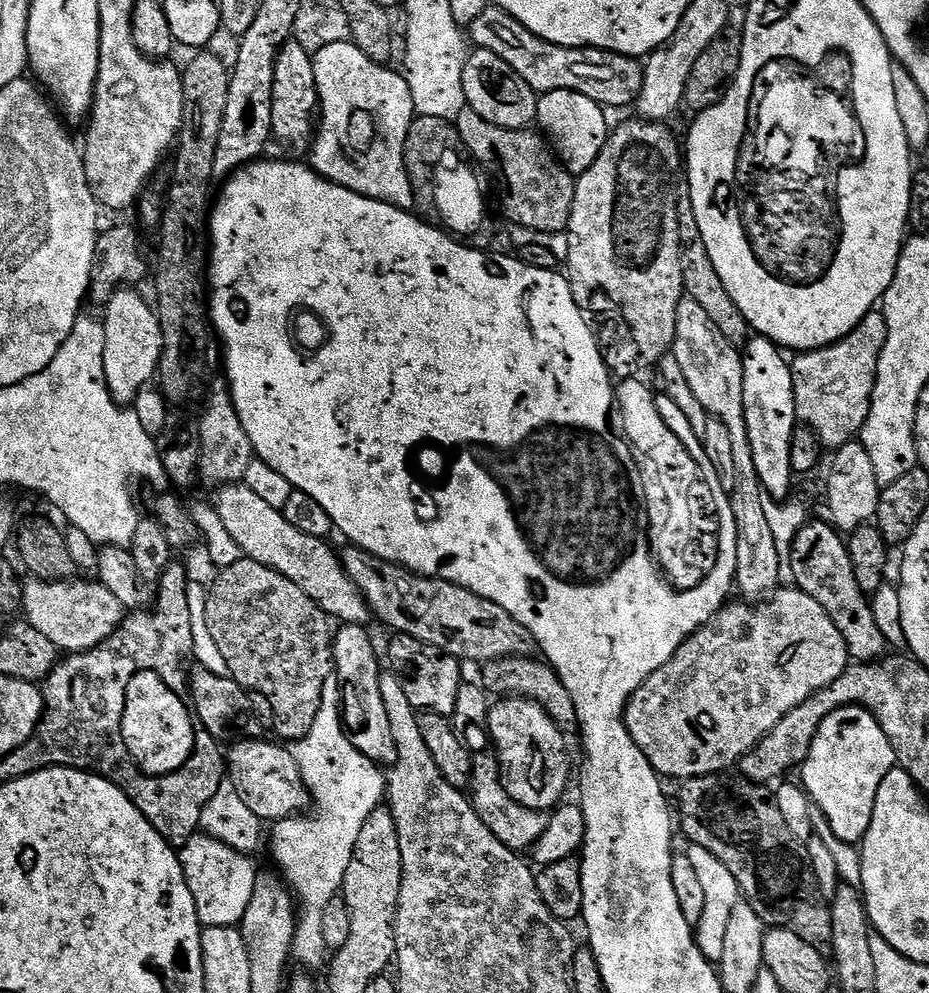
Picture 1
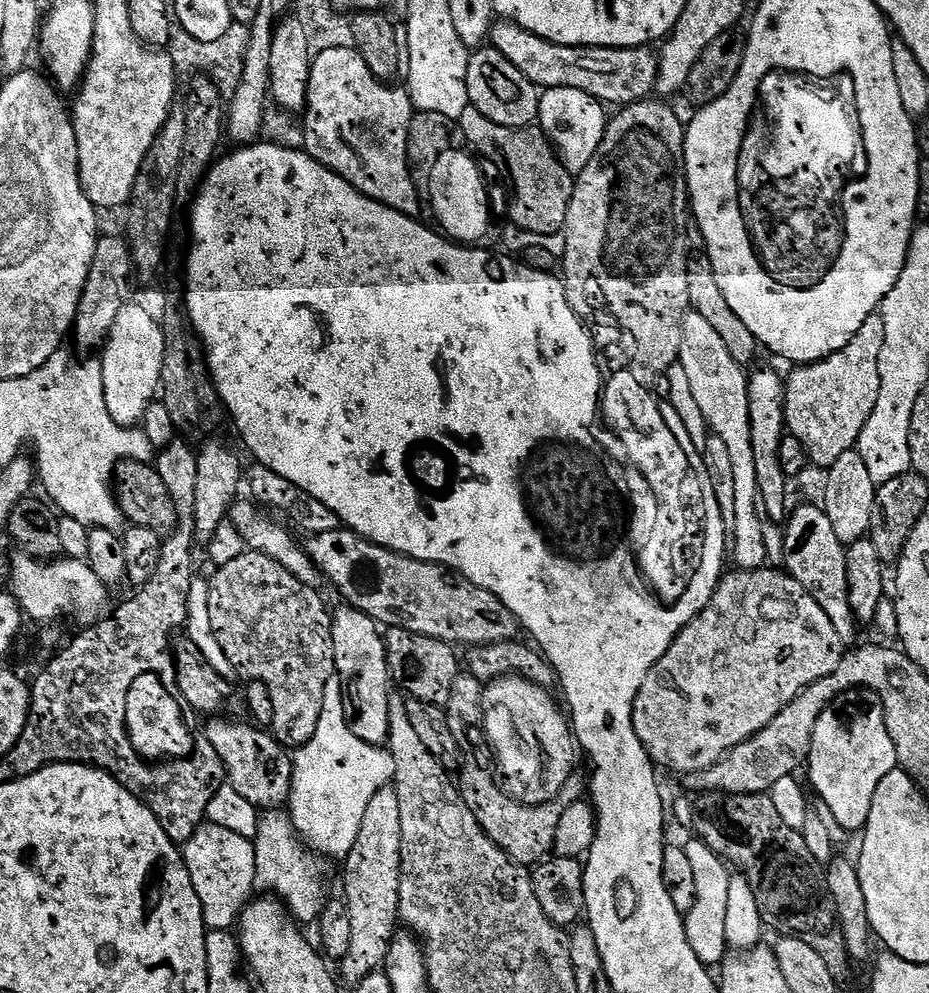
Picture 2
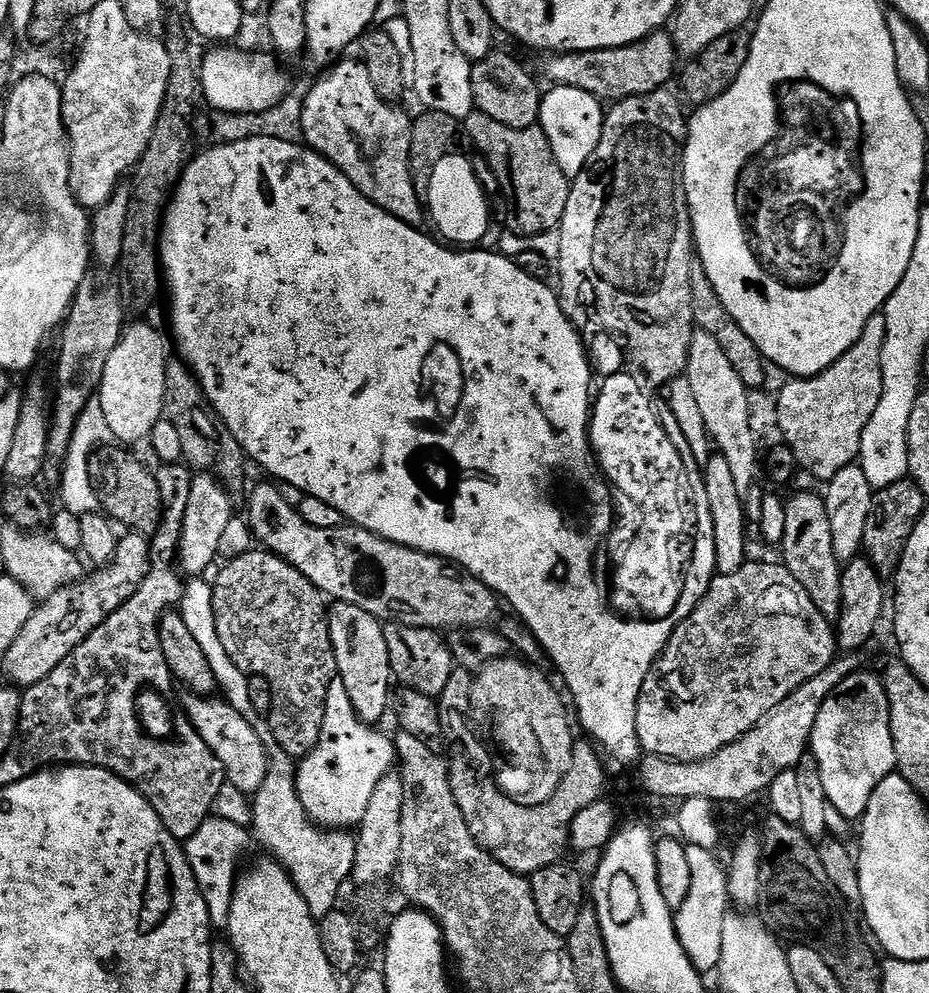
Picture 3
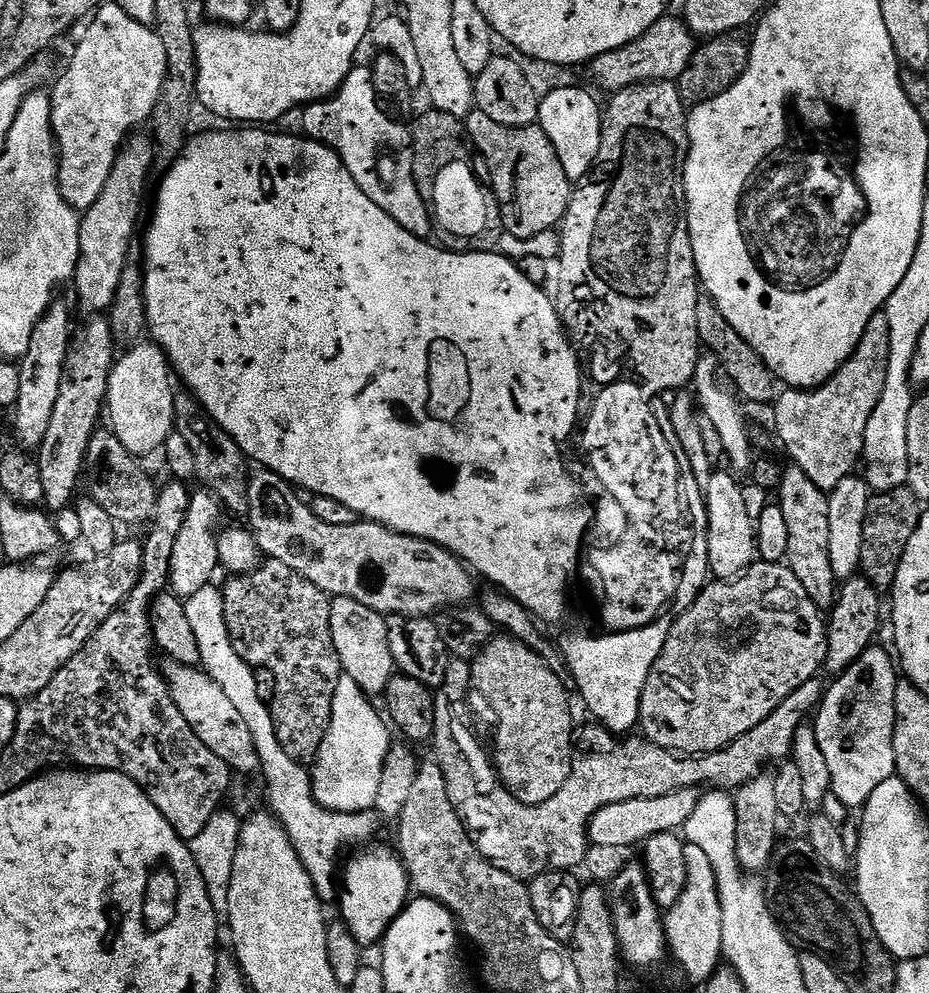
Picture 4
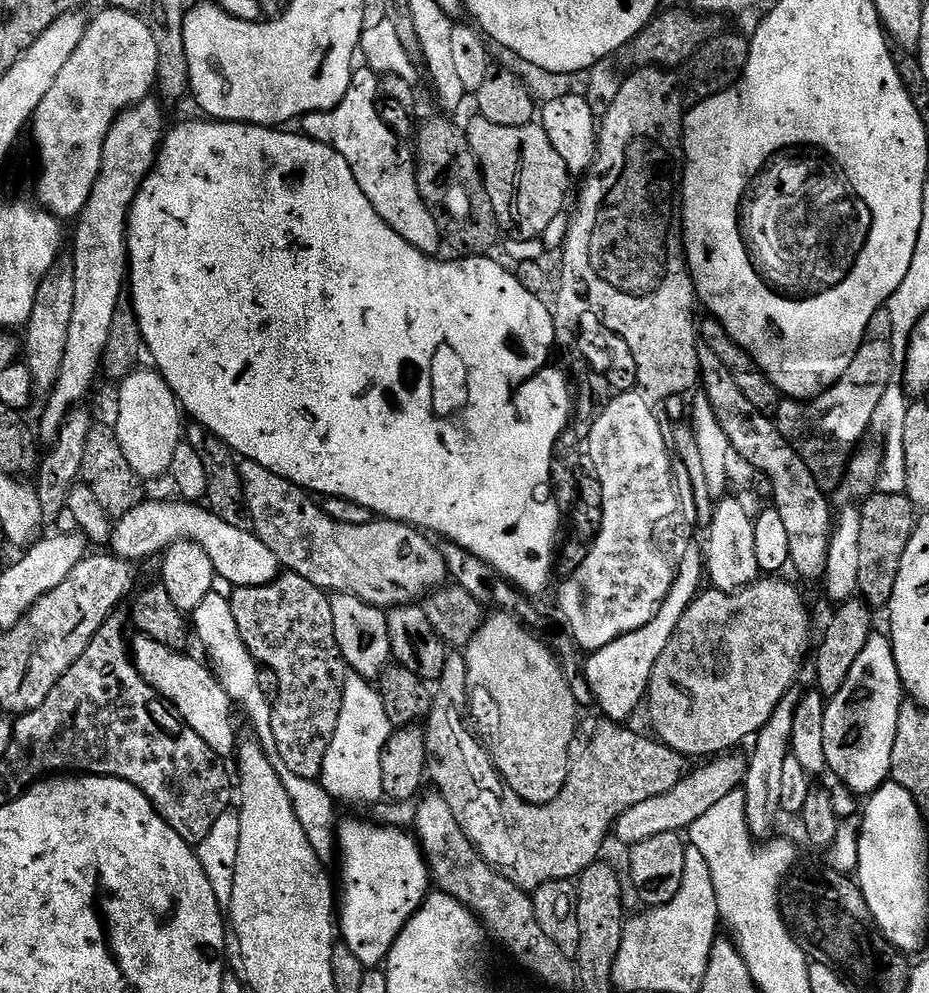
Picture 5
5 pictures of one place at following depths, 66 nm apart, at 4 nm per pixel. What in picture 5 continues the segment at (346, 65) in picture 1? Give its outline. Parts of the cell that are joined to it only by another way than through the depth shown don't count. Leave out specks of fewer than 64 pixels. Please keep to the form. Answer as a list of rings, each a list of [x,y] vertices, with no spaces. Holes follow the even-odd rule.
[[[360,66],[353,71],[350,90],[338,106],[328,112],[311,112],[303,117],[303,135],[328,144],[350,166],[362,194],[370,198],[374,210],[384,221],[406,238],[411,248],[422,250],[428,256],[436,256],[440,248],[440,224],[436,221],[437,213],[428,207],[418,190],[414,156],[400,145],[392,128],[380,117],[376,109],[376,95],[382,92],[382,80],[377,73],[367,66]]]

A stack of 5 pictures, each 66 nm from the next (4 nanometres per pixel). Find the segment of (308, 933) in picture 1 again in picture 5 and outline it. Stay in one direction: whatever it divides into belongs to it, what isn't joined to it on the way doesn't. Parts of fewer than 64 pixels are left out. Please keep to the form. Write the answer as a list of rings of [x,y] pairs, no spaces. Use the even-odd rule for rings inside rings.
[[[350,674],[344,683],[342,694],[342,710],[338,714],[338,730],[334,730],[334,738],[330,742],[330,750],[326,750],[326,762],[322,762],[318,780],[324,789],[332,795],[333,801],[357,800],[360,804],[375,805],[376,799],[384,796],[382,786],[382,754],[384,747],[388,745],[388,739],[392,737],[393,724],[386,714],[386,706],[383,705],[379,691],[369,681],[361,676]]]

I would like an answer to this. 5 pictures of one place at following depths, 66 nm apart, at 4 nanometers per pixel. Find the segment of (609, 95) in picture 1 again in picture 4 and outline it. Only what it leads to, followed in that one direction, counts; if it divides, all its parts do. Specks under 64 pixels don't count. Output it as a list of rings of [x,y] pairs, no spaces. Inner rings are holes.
[[[665,14],[661,20],[654,22],[646,34],[642,34],[634,42],[622,46],[618,50],[610,50],[598,59],[591,61],[592,80],[608,94],[621,92],[635,84],[655,84],[657,82],[679,81],[682,70],[686,70],[688,60],[695,54],[698,47],[697,37],[683,19]]]

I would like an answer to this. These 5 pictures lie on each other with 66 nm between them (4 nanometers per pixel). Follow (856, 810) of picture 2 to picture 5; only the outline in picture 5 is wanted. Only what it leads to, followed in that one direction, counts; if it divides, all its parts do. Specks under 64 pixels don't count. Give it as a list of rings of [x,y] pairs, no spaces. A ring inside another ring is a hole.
[[[873,634],[858,654],[850,674],[846,674],[846,682],[842,682],[842,690],[834,694],[824,710],[824,729],[822,738],[826,742],[826,762],[828,772],[836,775],[835,779],[852,792],[856,798],[867,798],[886,783],[892,775],[892,755],[896,749],[898,734],[898,718],[900,708],[906,702],[904,684],[900,681],[898,666],[894,658],[891,639],[887,635]]]

